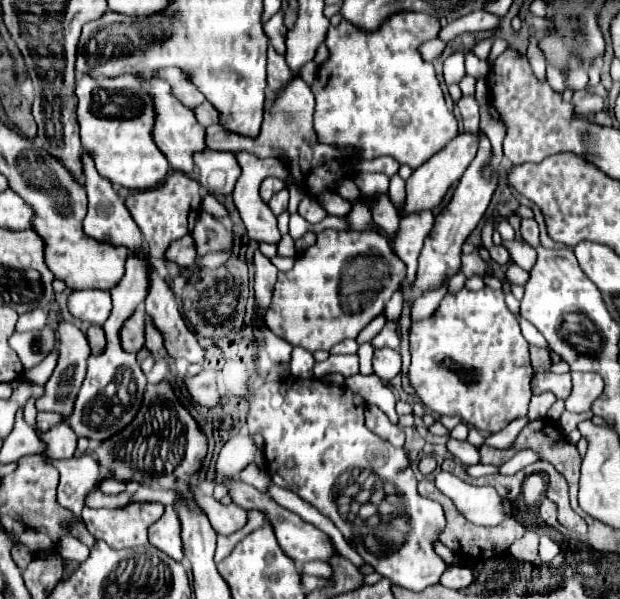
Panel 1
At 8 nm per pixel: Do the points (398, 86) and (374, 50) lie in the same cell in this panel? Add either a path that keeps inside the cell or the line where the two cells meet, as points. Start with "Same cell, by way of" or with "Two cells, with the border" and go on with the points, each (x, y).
Same cell, by way of (389, 69)

